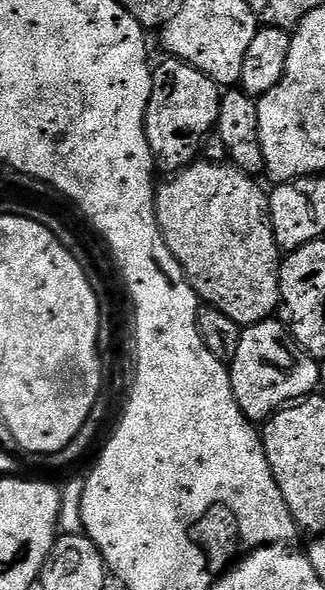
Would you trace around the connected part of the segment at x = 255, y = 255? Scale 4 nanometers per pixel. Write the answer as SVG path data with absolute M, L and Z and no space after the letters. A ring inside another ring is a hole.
M197 162L189 164L187 168L180 169L175 173L164 185L156 188L156 217L158 218L158 226L162 230L162 238L166 242L166 246L170 246L170 254L174 254L174 258L182 266L182 270L186 274L186 278L190 282L190 286L194 289L197 296L203 303L214 306L218 310L222 310L222 314L226 314L226 318L234 318L234 322L238 322L241 326L249 324L257 324L263 320L275 317L280 308L280 266L282 263L282 253L278 242L274 238L274 230L270 222L270 210L268 209L269 193L263 192L256 185L257 181L251 176L247 176L242 170L232 167L231 163L224 164L203 164Z

